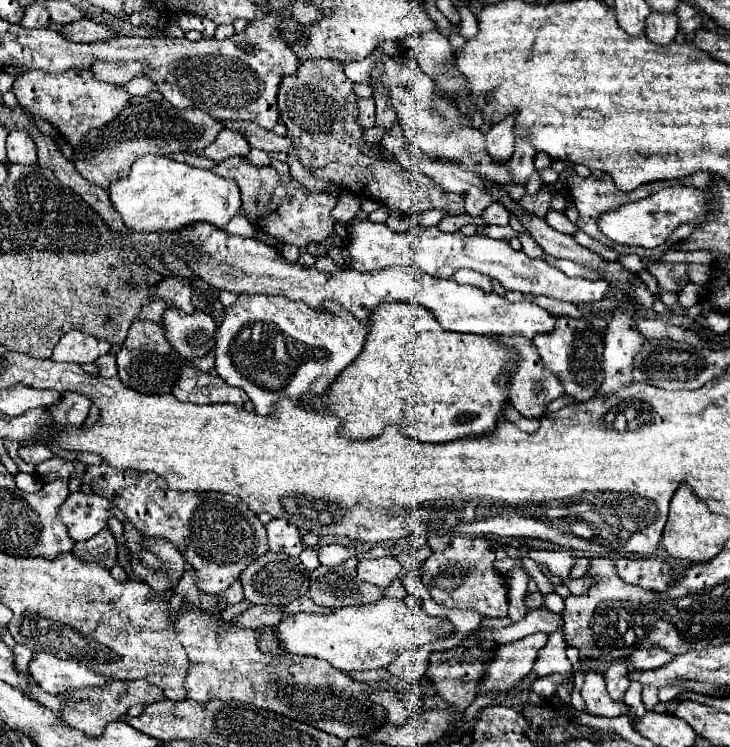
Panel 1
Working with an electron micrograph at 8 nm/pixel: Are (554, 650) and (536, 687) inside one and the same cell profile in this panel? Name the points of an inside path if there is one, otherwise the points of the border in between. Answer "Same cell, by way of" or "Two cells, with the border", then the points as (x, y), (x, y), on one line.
Two cells, with the border (536, 677), (548, 677), (550, 674), (553, 673), (562, 673), (563, 675), (565, 675), (565, 680), (561, 684), (557, 685), (556, 693)

